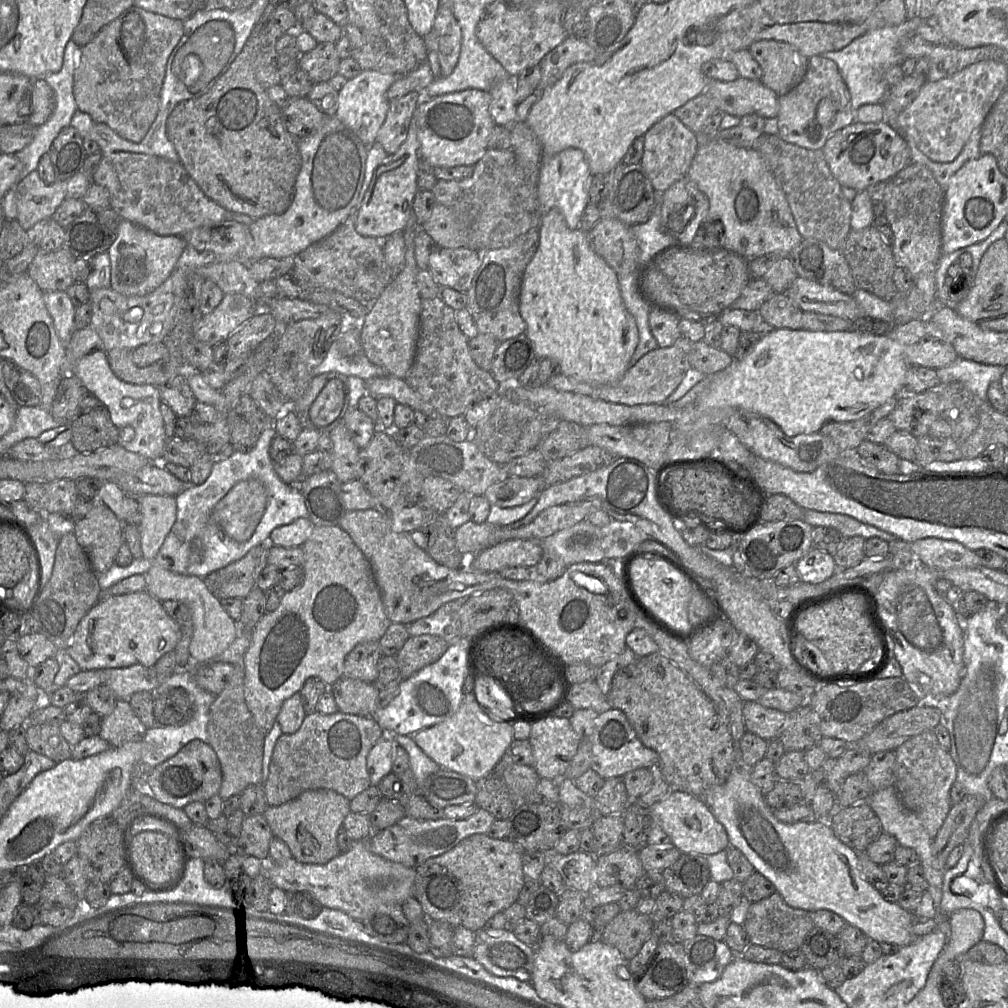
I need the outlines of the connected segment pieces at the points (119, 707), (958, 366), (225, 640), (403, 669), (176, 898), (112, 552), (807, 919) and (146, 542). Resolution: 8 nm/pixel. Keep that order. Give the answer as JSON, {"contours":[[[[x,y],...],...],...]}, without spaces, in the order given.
{"contours":[[[[117,699],[113,710],[101,718],[98,736],[111,747],[144,740],[147,728],[137,718],[127,700]]],[[[958,358],[948,366],[937,368],[941,383],[962,382],[979,398],[988,400],[987,391],[993,381],[1000,381],[1006,366],[990,365]]],[[[155,564],[150,567],[145,577],[146,591],[157,600],[176,600],[189,606],[193,621],[193,634],[189,644],[192,662],[214,662],[214,658],[228,648],[238,636],[237,623],[224,611],[219,599],[211,594],[202,578],[174,573]]],[[[435,635],[410,636],[395,658],[400,670],[400,679],[407,679],[424,667],[438,661],[449,643]]],[[[190,858],[189,863],[185,866],[184,870],[170,891],[164,893],[134,893],[129,891],[124,894],[110,894],[106,903],[103,906],[97,908],[96,914],[134,902],[144,901],[171,901],[197,905],[223,906],[233,913],[247,911],[244,905],[234,903],[234,899],[230,895],[230,880],[226,879],[220,888],[213,888],[208,884],[204,877],[204,859]]],[[[99,500],[94,501],[88,514],[75,521],[74,535],[89,557],[92,568],[99,576],[114,564],[124,542],[124,523]]],[[[777,891],[767,898],[751,903],[743,925],[750,944],[777,949],[782,953],[799,949],[814,927],[812,912],[789,906]]],[[[140,495],[142,519],[138,525],[145,559],[154,560],[176,521],[176,499],[169,495]]]]}

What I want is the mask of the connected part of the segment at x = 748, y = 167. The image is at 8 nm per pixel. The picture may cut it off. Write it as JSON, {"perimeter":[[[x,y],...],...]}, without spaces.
{"perimeter":[[[714,135],[697,136],[700,146],[687,177],[709,200],[706,220],[713,219],[722,224],[720,248],[744,259],[771,253],[788,257],[803,238],[785,193],[761,154],[754,148],[736,147]]]}

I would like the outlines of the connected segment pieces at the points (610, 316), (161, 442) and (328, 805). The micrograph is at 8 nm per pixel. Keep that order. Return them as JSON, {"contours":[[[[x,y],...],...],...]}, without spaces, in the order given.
{"contours":[[[[558,209],[544,213],[539,233],[538,249],[524,272],[519,306],[526,323],[525,334],[533,344],[536,359],[557,360],[563,375],[580,382],[592,385],[618,383],[630,368],[639,332],[635,318],[623,303],[616,272],[594,252],[587,233],[570,229]]],[[[95,351],[76,361],[70,368],[84,388],[93,393],[109,411],[110,418],[119,432],[125,427],[134,430],[134,438],[119,444],[127,451],[139,454],[152,462],[162,462],[162,455],[168,438],[165,434],[163,418],[160,412],[159,387],[143,384],[130,384],[119,379],[111,370],[106,351]]],[[[311,789],[278,806],[268,806],[263,813],[274,837],[284,841],[292,857],[302,863],[325,864],[341,851],[337,834],[350,813],[350,800],[330,789]]]]}

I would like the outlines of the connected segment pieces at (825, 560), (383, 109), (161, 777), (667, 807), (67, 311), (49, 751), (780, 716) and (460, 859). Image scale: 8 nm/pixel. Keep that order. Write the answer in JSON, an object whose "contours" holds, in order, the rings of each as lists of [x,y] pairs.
{"contours":[[[[812,548],[795,563],[795,567],[800,581],[811,584],[821,583],[837,571],[833,555],[818,548]]],[[[362,70],[356,77],[347,80],[338,91],[338,110],[336,117],[347,126],[367,147],[376,142],[376,136],[385,121],[389,100],[387,91],[397,76],[375,70]]],[[[194,739],[152,769],[148,775],[148,791],[159,802],[183,809],[188,803],[205,802],[217,795],[221,782],[222,772],[215,751],[209,743]]],[[[671,789],[669,794],[649,808],[654,823],[658,823],[682,853],[709,856],[730,846],[725,827],[716,819],[703,798],[688,792]]],[[[44,292],[43,293],[44,303],[46,308],[53,320],[54,328],[57,333],[57,336],[61,342],[67,346],[69,343],[72,334],[75,331],[74,326],[74,313],[76,307],[72,304],[70,298],[66,292]]],[[[26,724],[23,730],[30,751],[44,755],[55,763],[71,758],[72,747],[62,736],[57,724]]],[[[744,701],[743,720],[746,731],[751,732],[764,740],[770,741],[778,738],[785,726],[786,714],[773,708],[764,707],[757,701]]],[[[474,834],[450,851],[417,866],[414,894],[429,921],[462,926],[474,932],[482,930],[489,919],[517,902],[526,878],[524,852],[509,839],[494,839]]]]}

